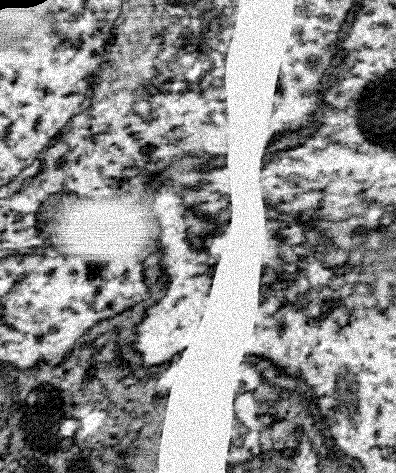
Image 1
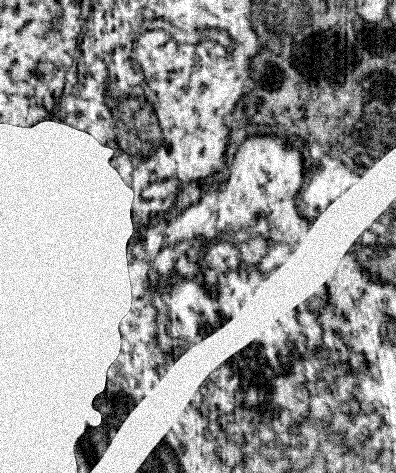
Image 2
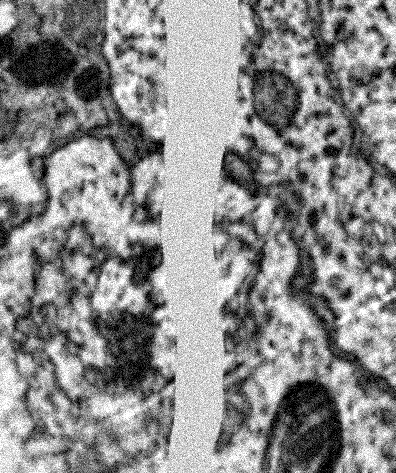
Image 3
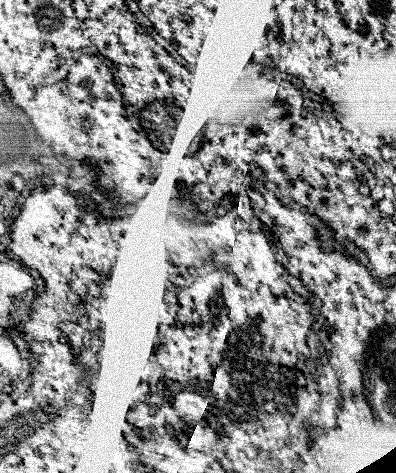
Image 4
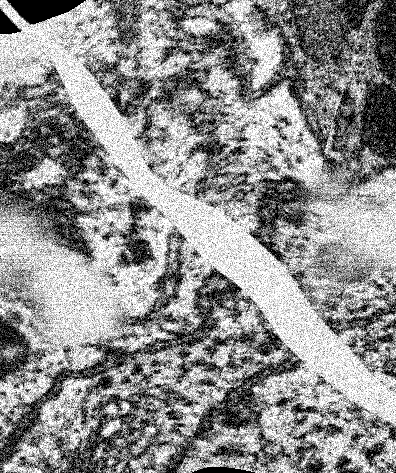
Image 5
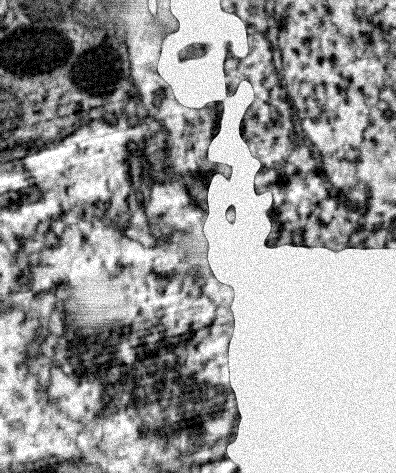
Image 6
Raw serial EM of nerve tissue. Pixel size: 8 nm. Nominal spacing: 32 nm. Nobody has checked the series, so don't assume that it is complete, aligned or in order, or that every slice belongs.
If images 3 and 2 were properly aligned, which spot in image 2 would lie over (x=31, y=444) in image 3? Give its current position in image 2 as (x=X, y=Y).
(x=387, y=453)

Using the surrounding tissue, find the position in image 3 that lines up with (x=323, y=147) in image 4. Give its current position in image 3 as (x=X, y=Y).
(x=348, y=194)

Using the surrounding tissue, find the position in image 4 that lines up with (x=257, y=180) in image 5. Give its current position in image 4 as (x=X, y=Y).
(x=101, y=227)

